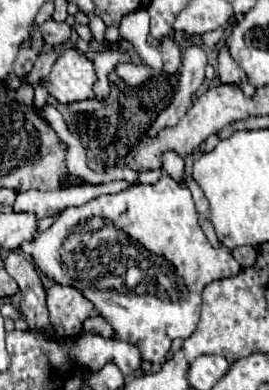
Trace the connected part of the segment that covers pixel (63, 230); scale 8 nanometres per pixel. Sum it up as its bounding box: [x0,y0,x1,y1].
[20,172,242,364]

